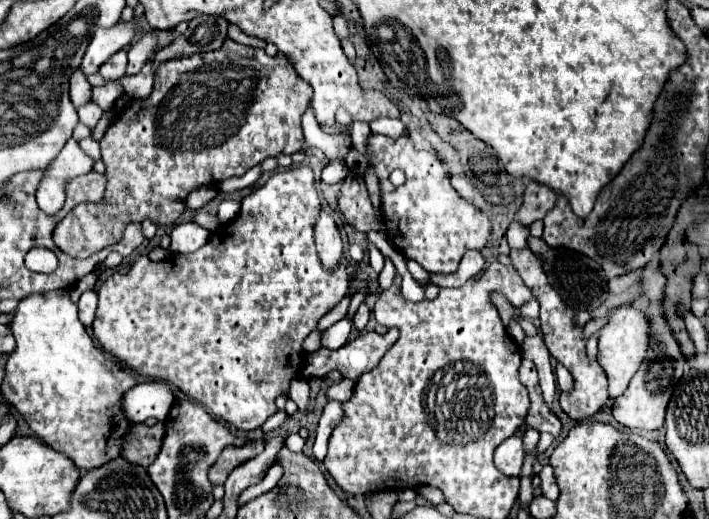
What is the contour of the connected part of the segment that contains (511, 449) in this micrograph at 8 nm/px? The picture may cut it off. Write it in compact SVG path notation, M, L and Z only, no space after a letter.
M510 437L494 453L496 467L510 477L518 477L521 473L524 449L522 449L522 437Z

